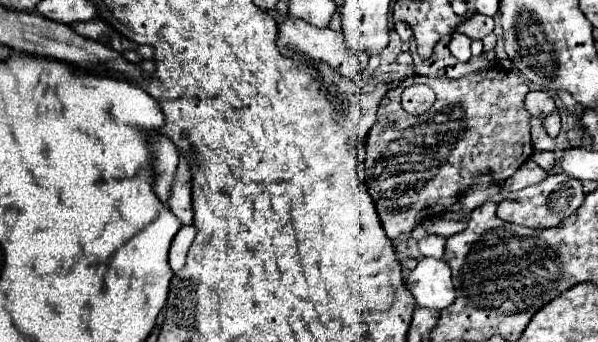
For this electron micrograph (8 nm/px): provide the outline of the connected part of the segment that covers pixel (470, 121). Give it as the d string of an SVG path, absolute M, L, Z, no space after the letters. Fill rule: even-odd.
M482 70L460 80L412 76L386 92L386 98L378 104L376 124L370 128L364 142L364 152L360 156L360 180L368 188L390 240L408 240L410 232L420 222L450 208L458 200L458 194L480 174L490 174L498 182L504 182L532 156L530 114L524 108L526 94L528 86L516 72L508 70ZM410 84L426 84L436 92L436 102L422 116L410 116L398 100L398 94L402 94L402 90Z

